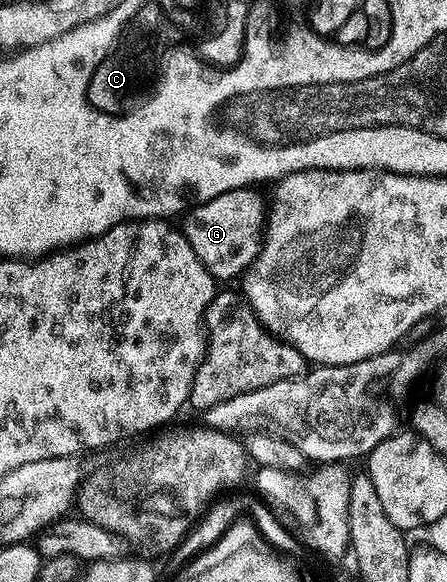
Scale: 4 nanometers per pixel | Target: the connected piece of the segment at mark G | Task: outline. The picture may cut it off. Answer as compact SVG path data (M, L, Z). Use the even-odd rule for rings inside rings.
M255 187L233 189L213 197L213 201L198 203L186 212L181 223L183 236L193 245L193 253L209 269L217 281L238 280L259 256L265 242L265 228L269 218L269 203L263 200L262 190Z

